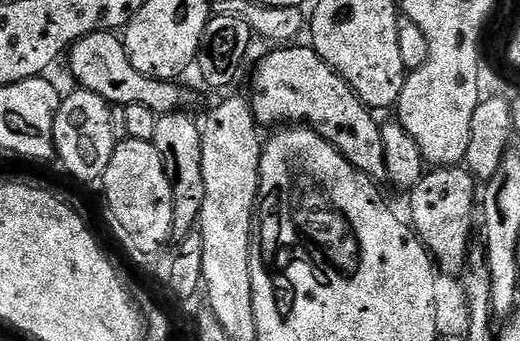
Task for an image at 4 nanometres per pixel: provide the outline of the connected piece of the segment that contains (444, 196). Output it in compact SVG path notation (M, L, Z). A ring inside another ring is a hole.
M431 167L420 178L418 185L409 193L409 223L426 245L435 265L450 276L463 275L471 255L470 239L476 236L476 180L465 167Z

